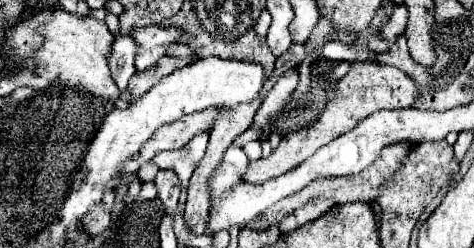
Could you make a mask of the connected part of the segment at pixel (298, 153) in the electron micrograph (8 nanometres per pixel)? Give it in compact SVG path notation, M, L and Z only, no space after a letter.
M352 63L350 71L334 85L334 89L328 91L328 101L322 109L322 113L316 117L316 121L300 131L288 133L282 137L280 145L272 151L270 157L262 157L258 161L252 161L246 179L248 183L264 183L266 179L272 179L276 175L282 175L294 167L298 167L302 161L306 161L310 155L314 155L320 147L328 145L342 133L350 131L356 127L358 121L366 119L378 109L404 109L412 107L414 99L418 97L418 87L416 83L400 69L390 67L390 65L380 65L380 63Z

